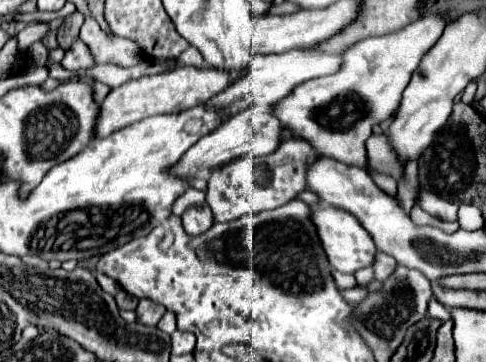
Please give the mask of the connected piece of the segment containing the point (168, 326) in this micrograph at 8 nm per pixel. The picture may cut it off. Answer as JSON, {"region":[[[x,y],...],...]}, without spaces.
{"region":[[[166,311],[164,317],[160,319],[158,327],[164,331],[164,333],[174,333],[176,331],[176,315],[172,311]]]}

